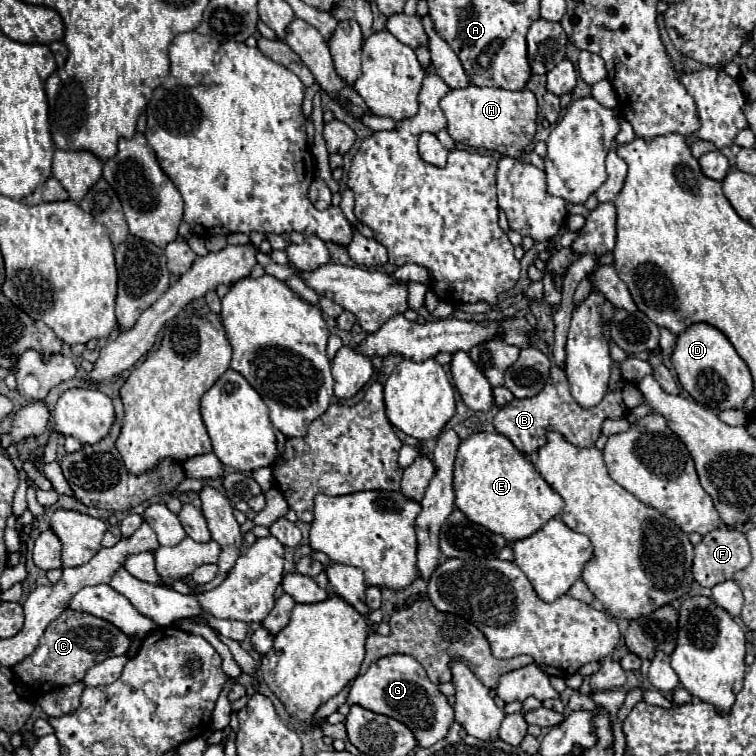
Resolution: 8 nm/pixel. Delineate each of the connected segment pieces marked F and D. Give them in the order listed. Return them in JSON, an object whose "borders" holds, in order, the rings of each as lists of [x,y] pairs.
{"borders":[[[[739,528],[713,530],[695,544],[693,578],[705,588],[731,580],[735,572],[749,566],[751,552]]],[[[693,324],[683,334],[679,334],[671,360],[681,386],[699,404],[711,410],[743,410],[745,400],[753,394],[753,380],[747,364],[735,352],[725,334],[709,324]]]]}

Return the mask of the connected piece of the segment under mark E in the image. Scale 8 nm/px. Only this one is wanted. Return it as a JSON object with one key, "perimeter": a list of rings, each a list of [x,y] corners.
{"perimeter":[[[477,432],[461,442],[455,460],[453,488],[455,488],[455,506],[475,524],[485,526],[491,532],[497,532],[499,536],[505,536],[507,542],[531,536],[533,532],[543,528],[547,520],[561,514],[565,506],[563,498],[543,480],[533,462],[521,450],[517,450],[507,436],[499,432]]]}

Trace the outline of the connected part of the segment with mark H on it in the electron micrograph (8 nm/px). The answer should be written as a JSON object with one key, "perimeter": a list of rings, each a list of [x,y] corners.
{"perimeter":[[[467,86],[449,90],[441,100],[441,110],[447,116],[449,136],[469,148],[495,150],[501,156],[521,158],[523,150],[533,142],[537,128],[537,98],[531,90],[505,90]]]}

